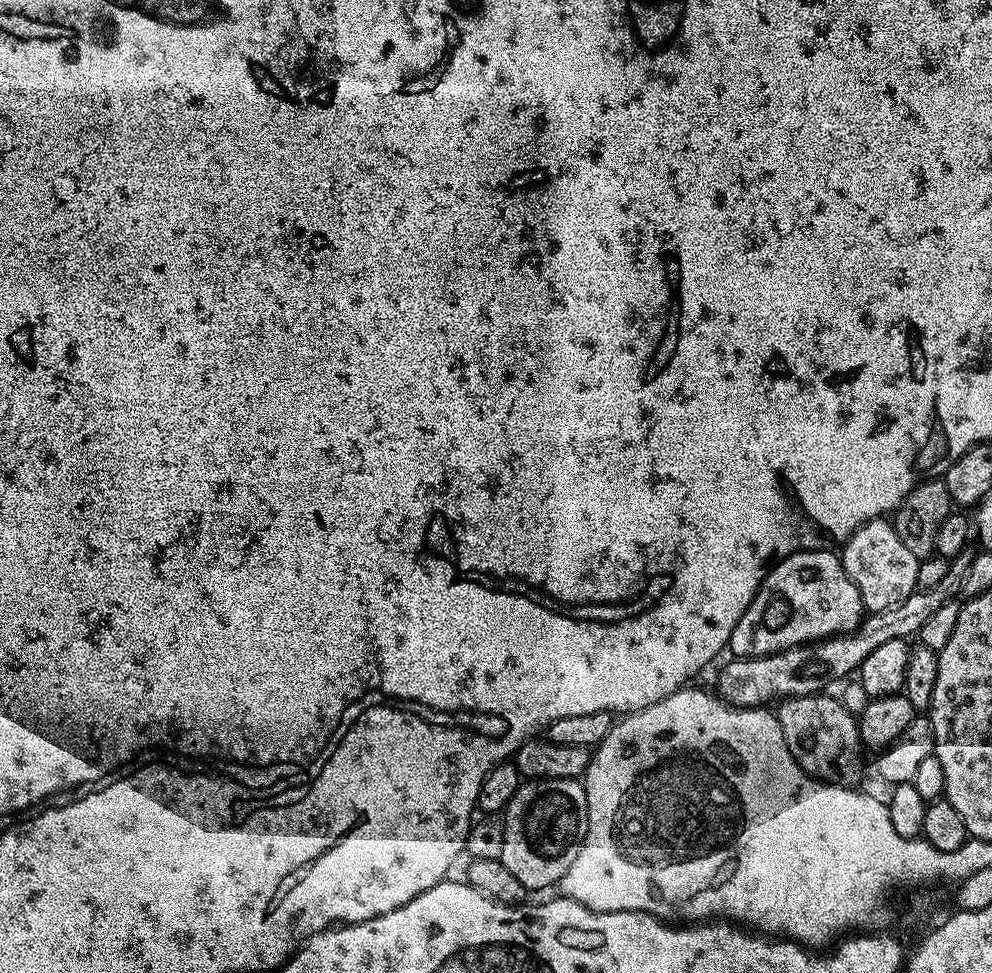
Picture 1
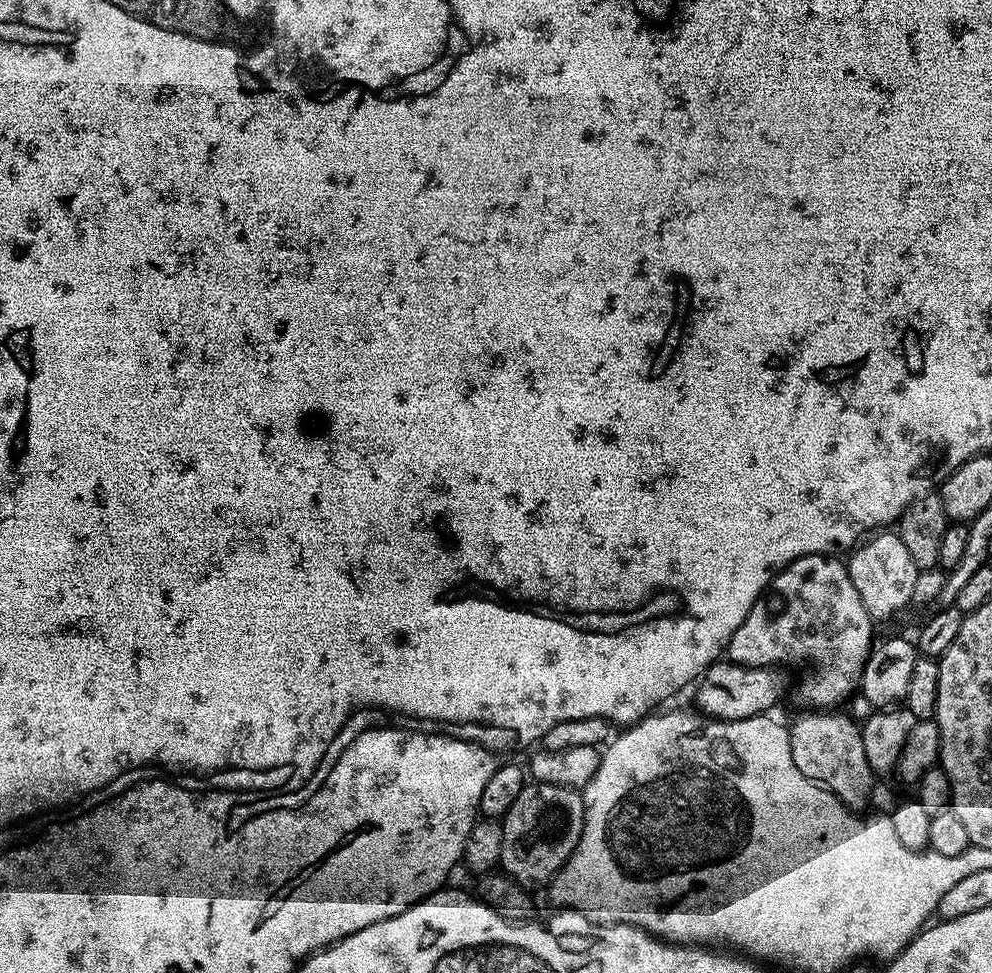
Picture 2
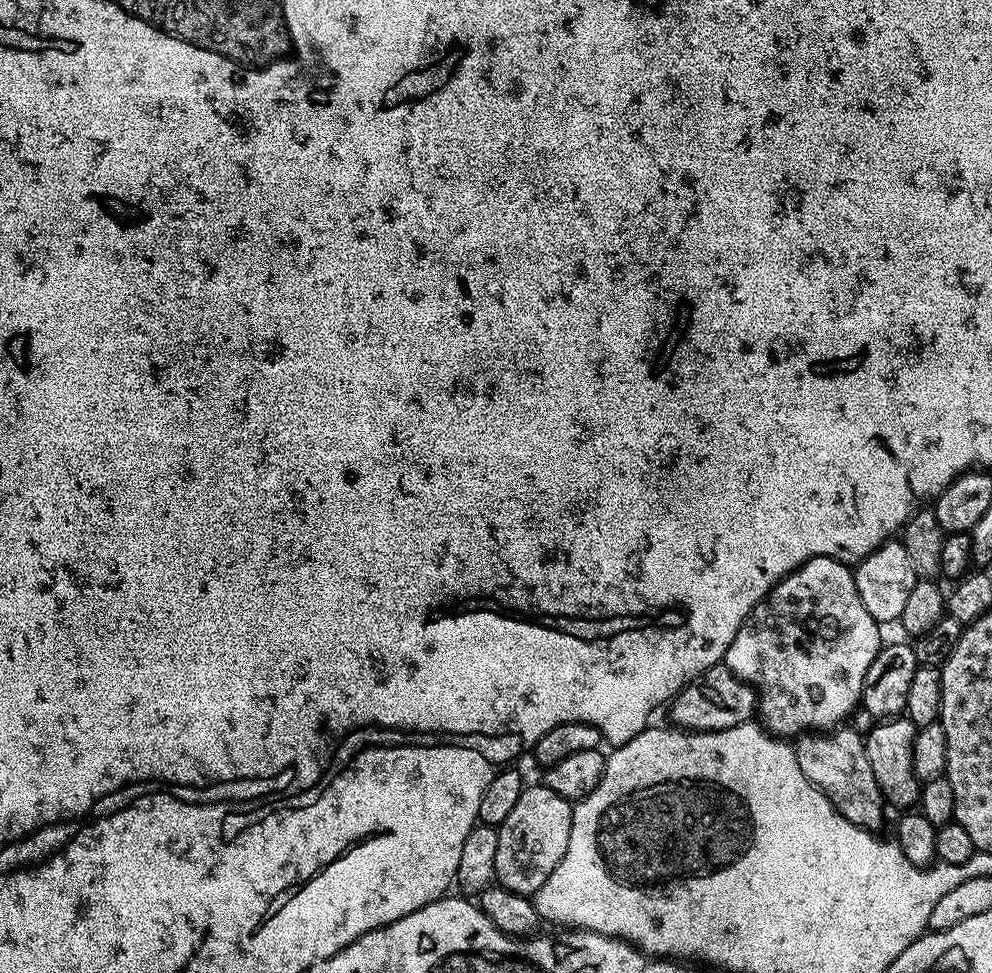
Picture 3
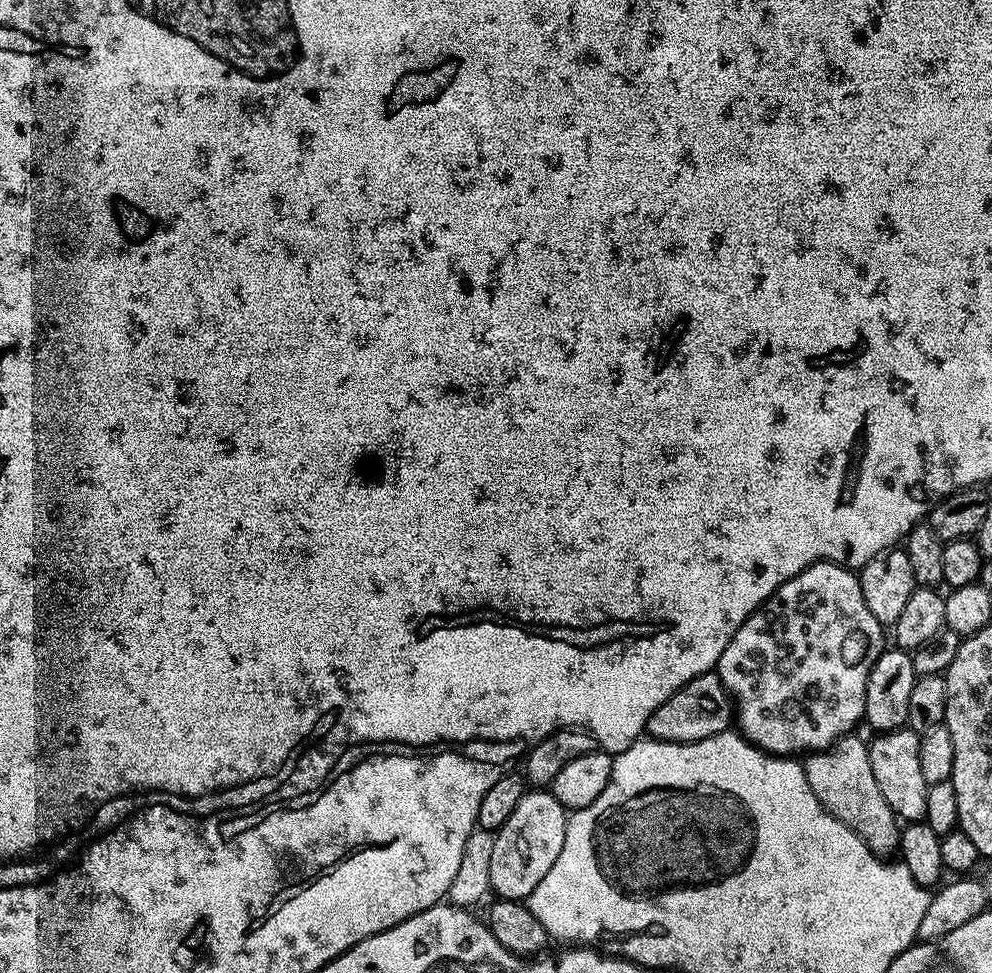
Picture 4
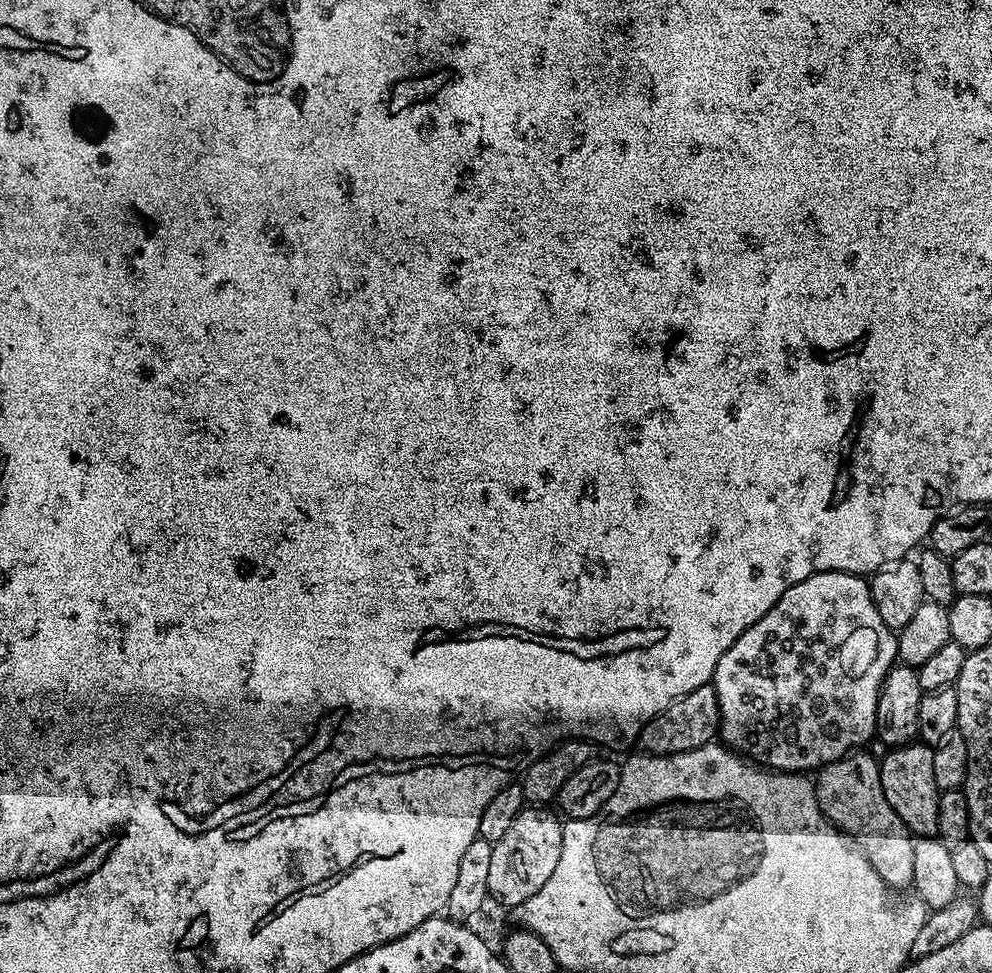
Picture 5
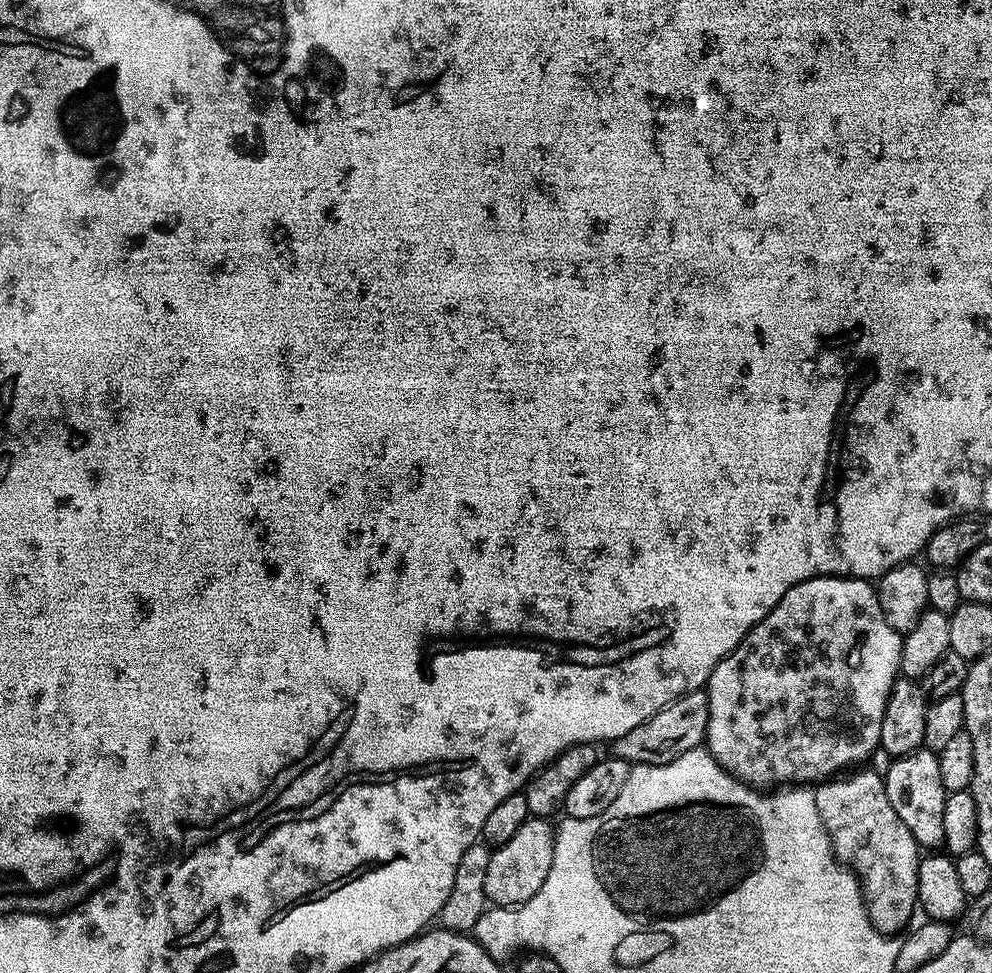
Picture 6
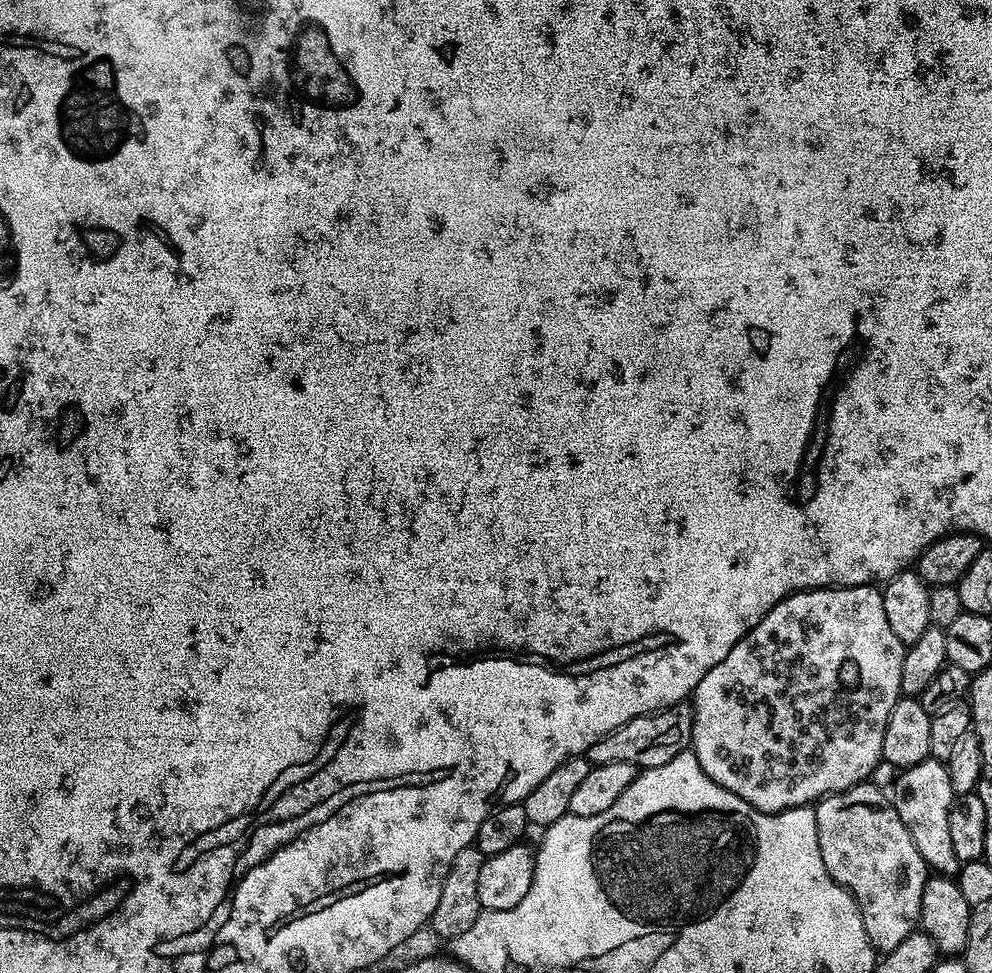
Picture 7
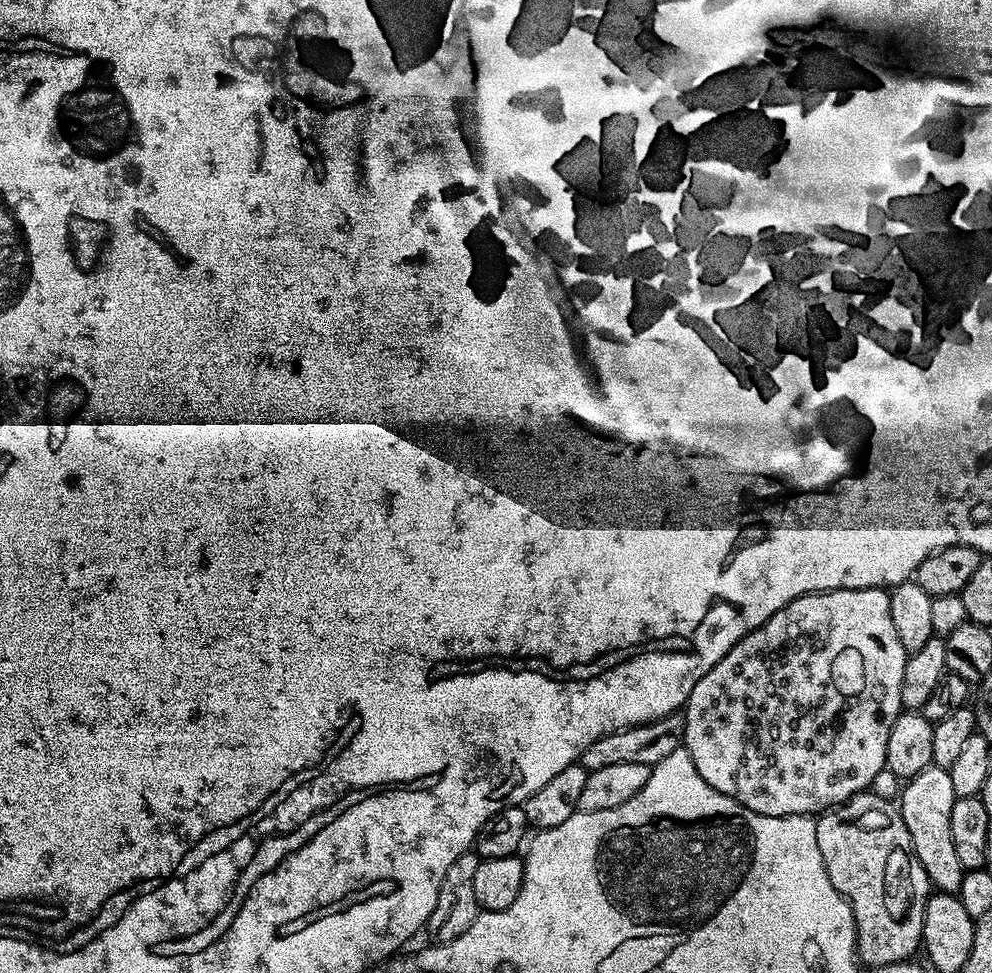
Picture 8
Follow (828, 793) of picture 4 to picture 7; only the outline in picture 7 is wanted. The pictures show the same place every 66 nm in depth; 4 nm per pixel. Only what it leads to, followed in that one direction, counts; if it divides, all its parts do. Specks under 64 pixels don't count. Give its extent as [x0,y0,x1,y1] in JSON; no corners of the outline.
[814,782,930,953]

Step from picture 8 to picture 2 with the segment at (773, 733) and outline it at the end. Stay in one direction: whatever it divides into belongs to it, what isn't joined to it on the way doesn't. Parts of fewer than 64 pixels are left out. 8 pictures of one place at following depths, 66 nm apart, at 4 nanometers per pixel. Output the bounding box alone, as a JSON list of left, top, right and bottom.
[726,555,874,710]

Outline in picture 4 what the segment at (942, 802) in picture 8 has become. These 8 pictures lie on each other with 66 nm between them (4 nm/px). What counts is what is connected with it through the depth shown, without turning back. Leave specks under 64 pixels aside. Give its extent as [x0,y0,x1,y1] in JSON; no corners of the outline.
[868,729,929,822]

